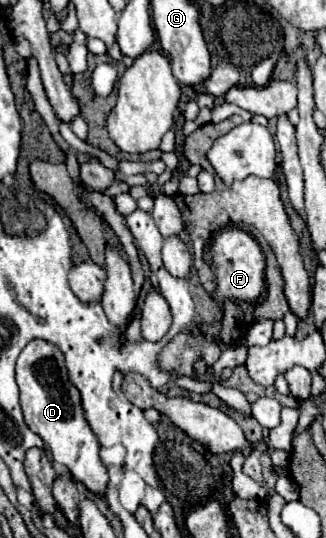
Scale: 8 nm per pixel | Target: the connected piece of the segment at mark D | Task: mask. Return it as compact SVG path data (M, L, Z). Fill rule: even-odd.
M32 340L18 356L16 382L28 428L44 440L44 446L50 450L54 462L64 464L76 482L84 484L92 494L102 498L108 486L108 472L98 456L98 440L84 420L80 394L72 388L72 384L68 384L62 352L44 340Z

